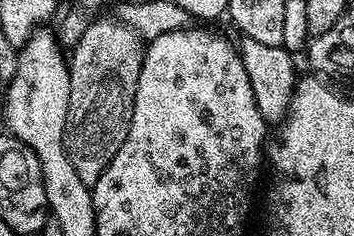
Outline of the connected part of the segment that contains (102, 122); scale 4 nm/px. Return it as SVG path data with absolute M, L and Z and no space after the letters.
M97 17L82 33L82 41L71 48L70 109L66 109L64 144L66 157L74 165L78 177L94 185L98 177L114 161L114 153L122 149L130 121L134 117L134 93L138 89L138 73L142 73L145 40L134 29L115 17Z

